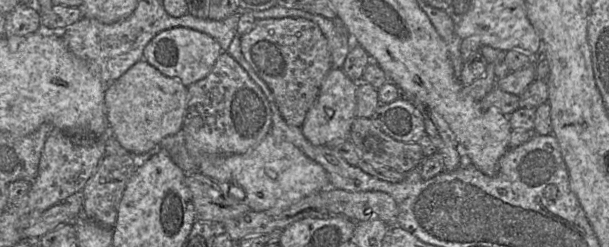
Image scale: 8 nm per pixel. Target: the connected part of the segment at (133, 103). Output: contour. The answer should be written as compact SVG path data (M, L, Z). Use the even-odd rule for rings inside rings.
M144 59L123 75L105 84L104 104L112 137L136 158L158 149L162 140L180 132L187 107L188 87L179 79L163 75Z

